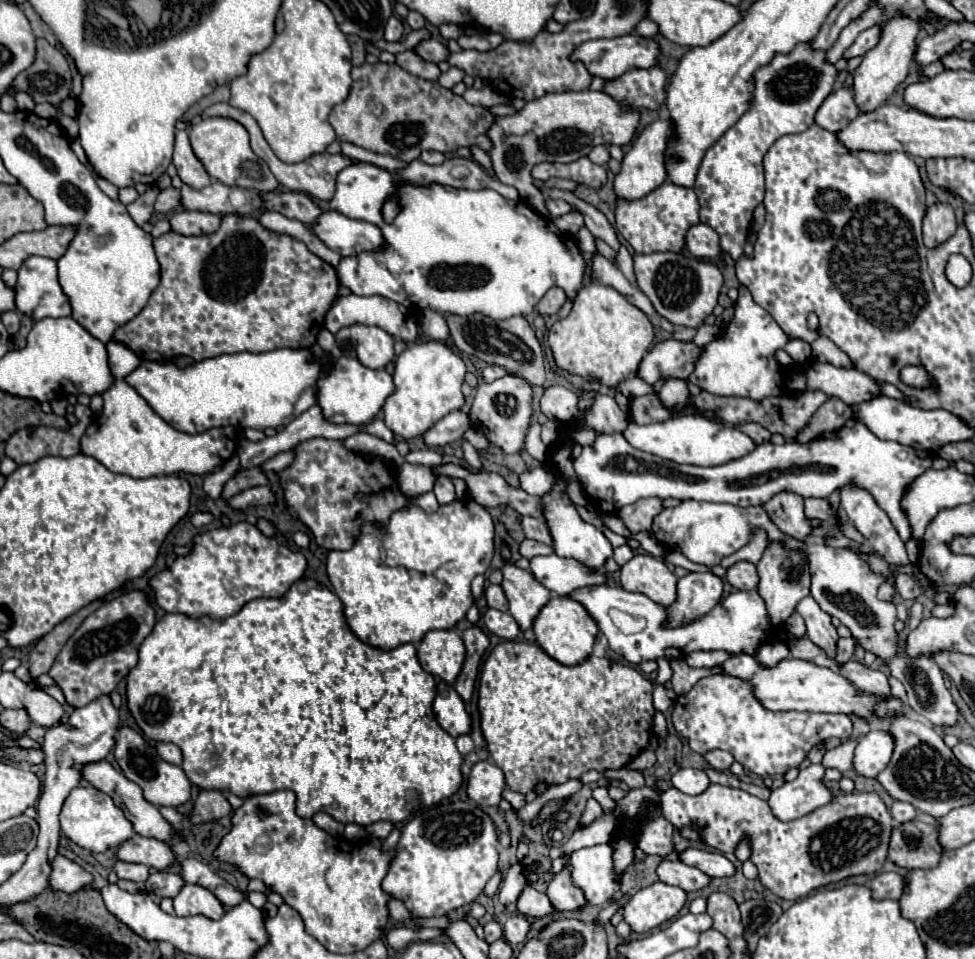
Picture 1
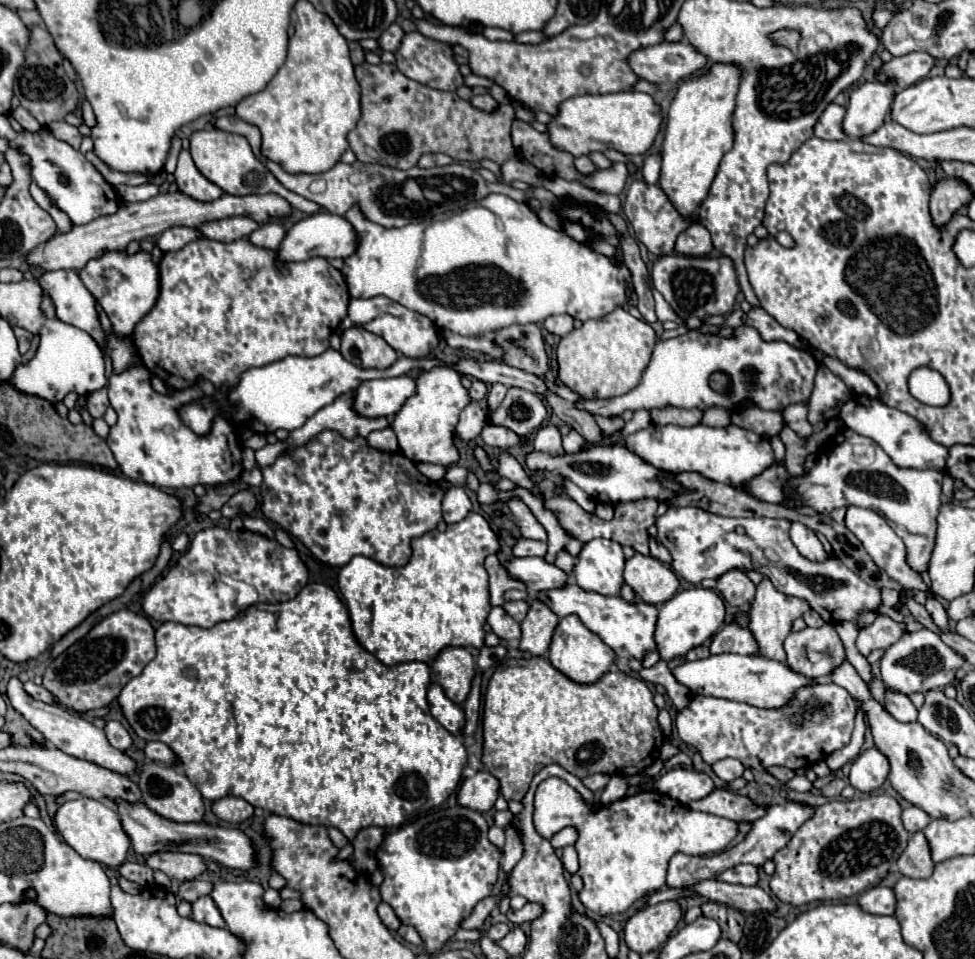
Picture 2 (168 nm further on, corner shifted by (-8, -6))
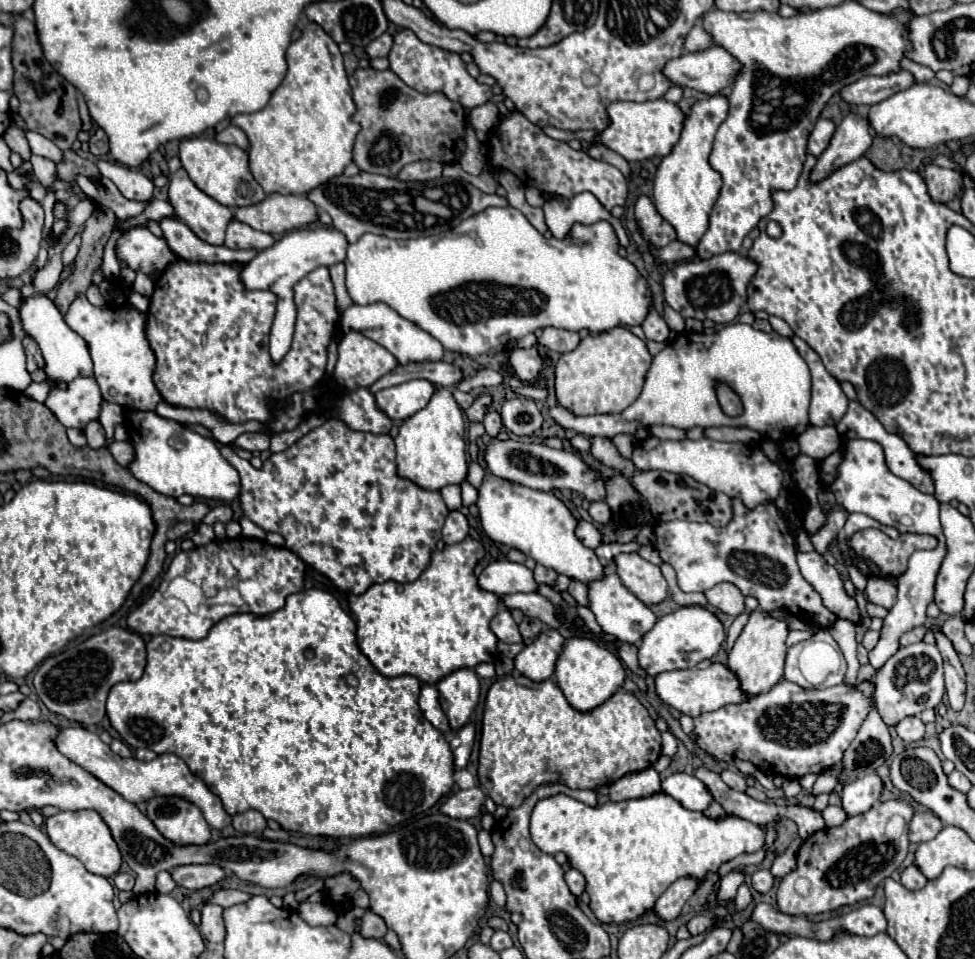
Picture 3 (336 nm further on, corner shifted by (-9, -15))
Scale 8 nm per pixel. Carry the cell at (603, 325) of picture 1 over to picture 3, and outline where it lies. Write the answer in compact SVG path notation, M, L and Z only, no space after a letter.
M615 326L601 334L589 334L575 350L565 352L555 364L557 402L579 416L623 412L637 400L651 360L653 356L645 342L625 326Z

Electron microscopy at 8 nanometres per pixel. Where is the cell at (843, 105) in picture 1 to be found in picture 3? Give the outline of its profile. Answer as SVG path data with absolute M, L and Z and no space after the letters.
M819 118L811 136L809 136L809 144L807 144L807 152L813 156L821 156L825 152L825 148L829 146L829 140L835 132L835 124L833 120L827 118Z

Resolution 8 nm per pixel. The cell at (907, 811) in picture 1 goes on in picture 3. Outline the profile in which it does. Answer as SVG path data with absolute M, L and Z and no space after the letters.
M921 812L915 814L909 822L909 840L919 844L925 840L931 840L937 836L937 832L943 828L941 820L933 812Z

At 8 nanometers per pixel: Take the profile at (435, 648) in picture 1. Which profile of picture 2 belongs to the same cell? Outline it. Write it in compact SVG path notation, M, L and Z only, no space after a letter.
M448 647L432 663L432 673L438 685L444 689L446 697L462 705L470 693L472 679L476 673L476 663L468 649Z

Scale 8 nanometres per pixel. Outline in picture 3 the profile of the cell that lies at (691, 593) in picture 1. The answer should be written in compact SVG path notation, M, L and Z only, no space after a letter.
M681 606L671 614L657 620L655 628L643 636L639 646L639 666L649 674L657 676L667 670L695 668L701 660L715 656L725 640L725 628L721 620L703 606Z

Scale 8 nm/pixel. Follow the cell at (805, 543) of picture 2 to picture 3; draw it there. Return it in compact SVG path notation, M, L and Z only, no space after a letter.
M797 552L797 562L803 578L821 594L823 604L831 608L839 618L849 618L853 622L859 620L857 602L845 594L839 572L827 564L823 554L819 552Z

